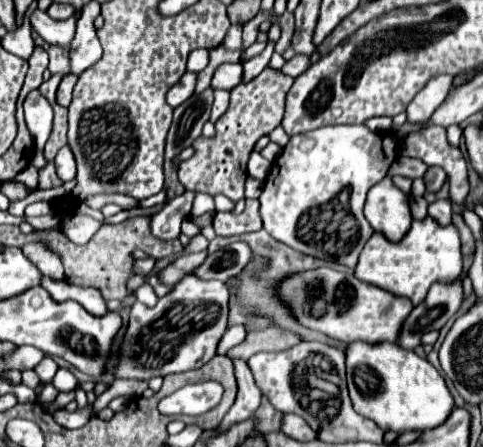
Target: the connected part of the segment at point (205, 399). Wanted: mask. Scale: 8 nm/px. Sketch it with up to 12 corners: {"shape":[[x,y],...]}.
{"shape":[[216,381],[186,385],[158,401],[164,415],[202,415],[222,399]]}

